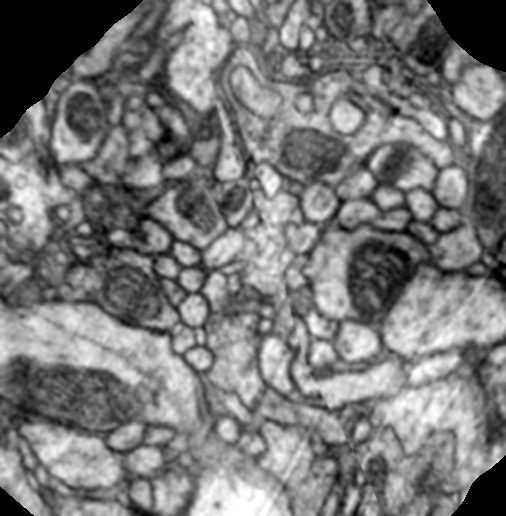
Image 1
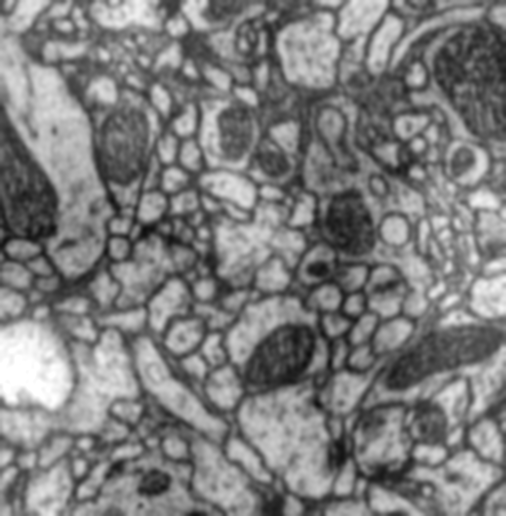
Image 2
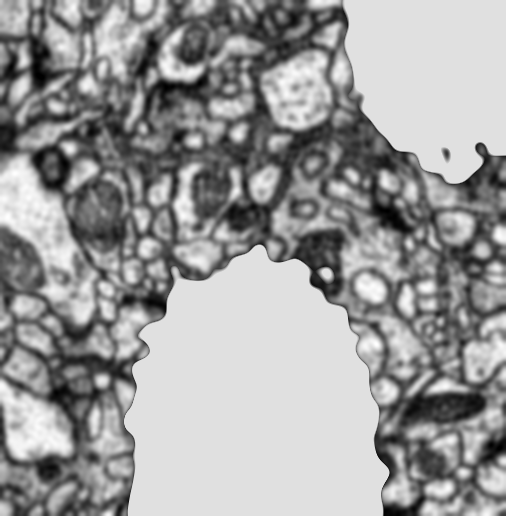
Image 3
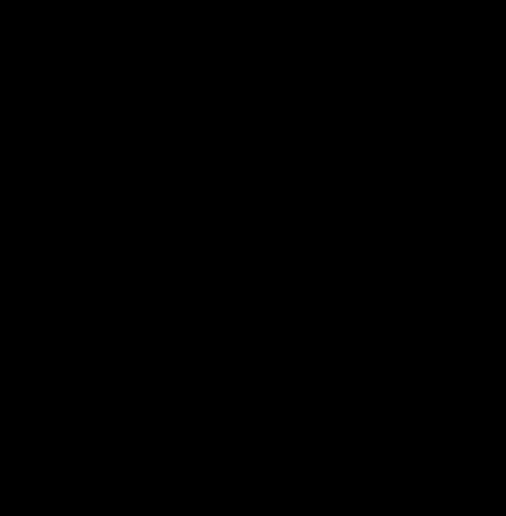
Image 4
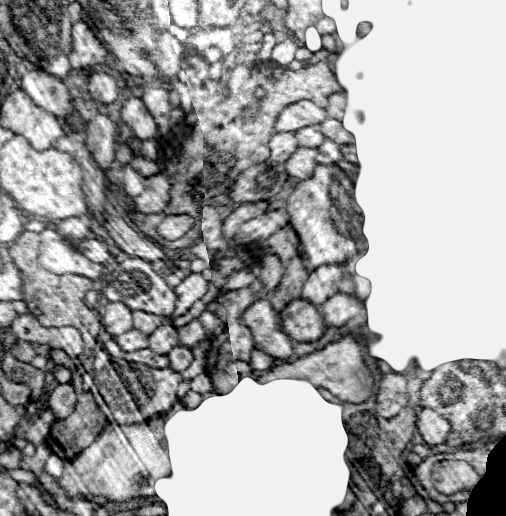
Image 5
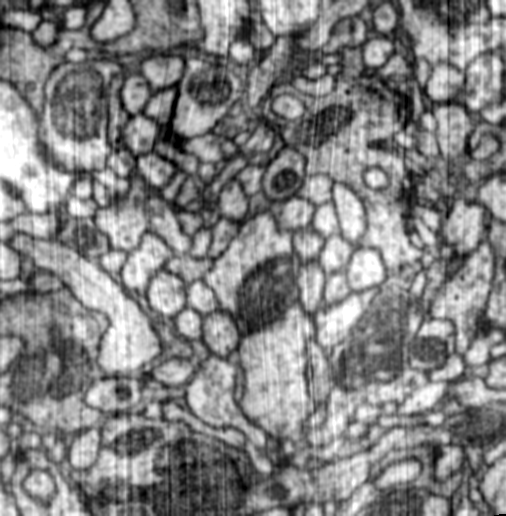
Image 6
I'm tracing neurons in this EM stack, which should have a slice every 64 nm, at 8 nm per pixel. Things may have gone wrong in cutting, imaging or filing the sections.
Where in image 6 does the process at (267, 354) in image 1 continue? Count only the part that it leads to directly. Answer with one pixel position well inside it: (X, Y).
(142, 264)

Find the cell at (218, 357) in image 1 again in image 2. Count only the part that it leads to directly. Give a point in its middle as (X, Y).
(154, 260)

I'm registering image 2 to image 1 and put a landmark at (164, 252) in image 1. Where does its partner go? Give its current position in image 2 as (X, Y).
(177, 137)

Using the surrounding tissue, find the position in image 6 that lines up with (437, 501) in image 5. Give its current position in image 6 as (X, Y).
(12, 480)

